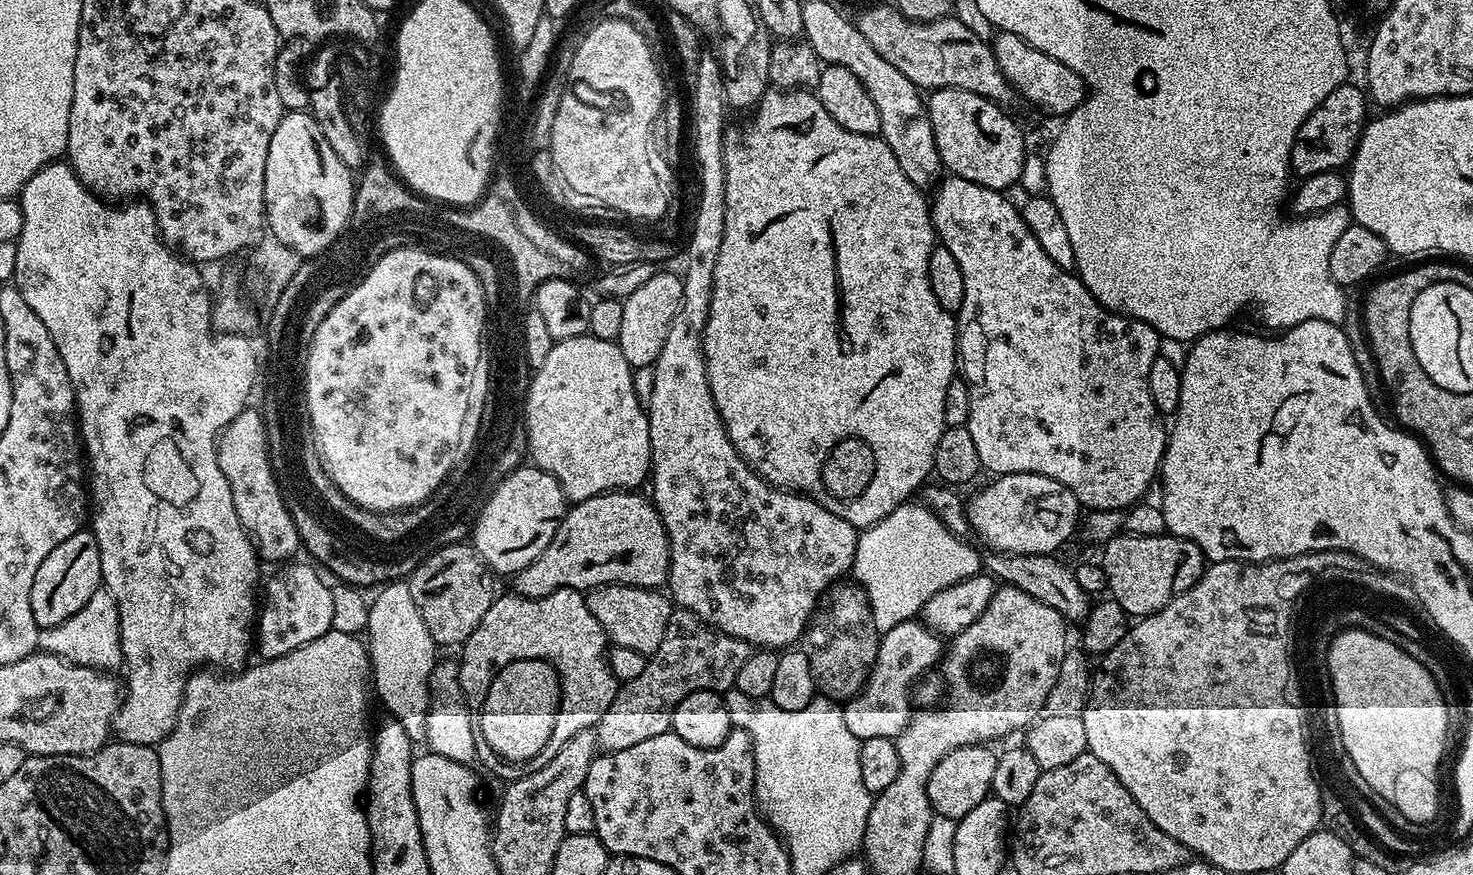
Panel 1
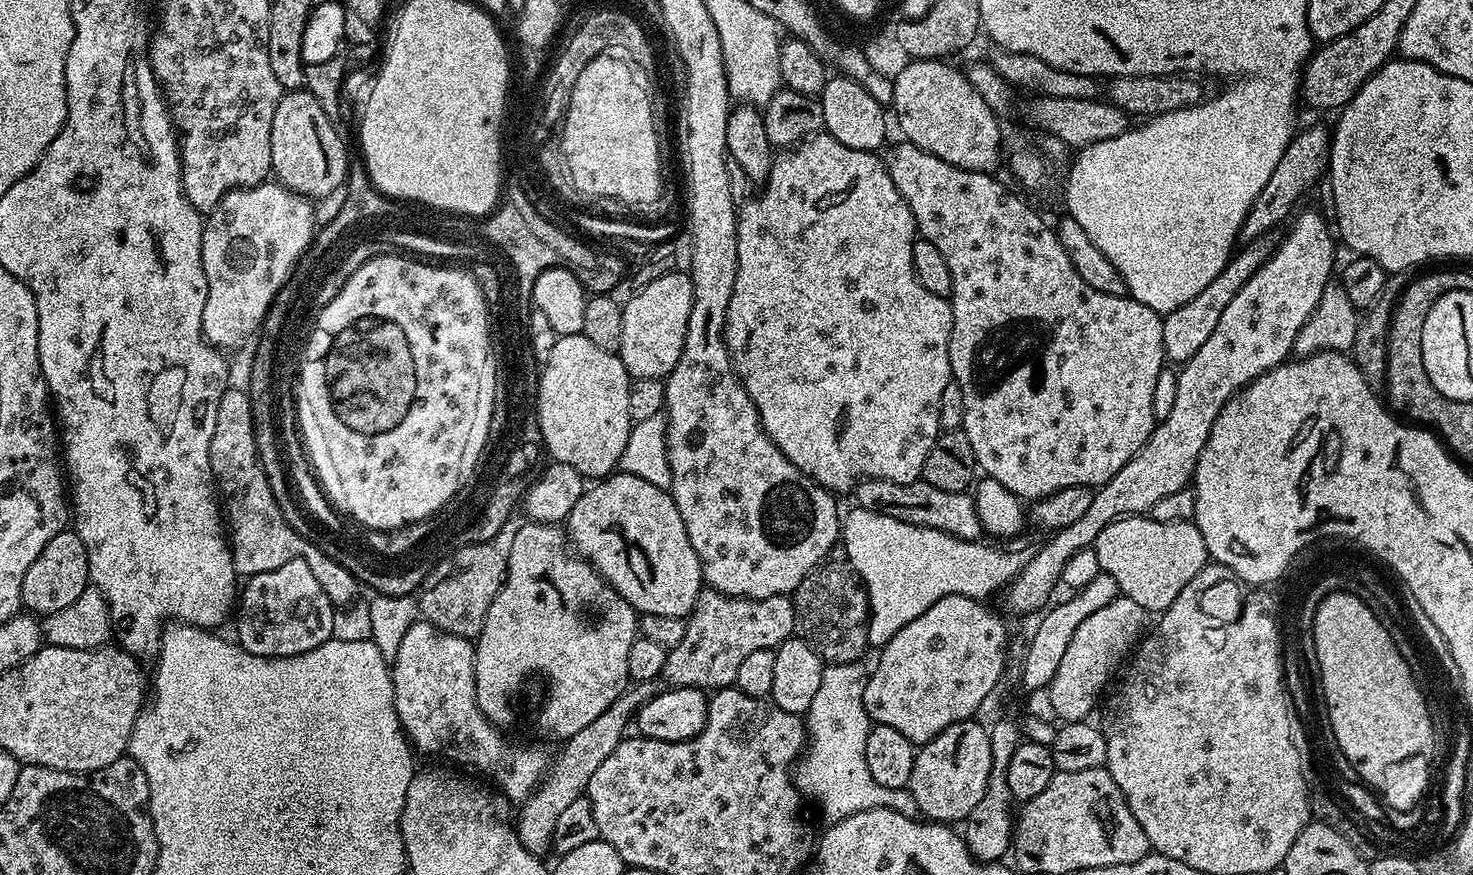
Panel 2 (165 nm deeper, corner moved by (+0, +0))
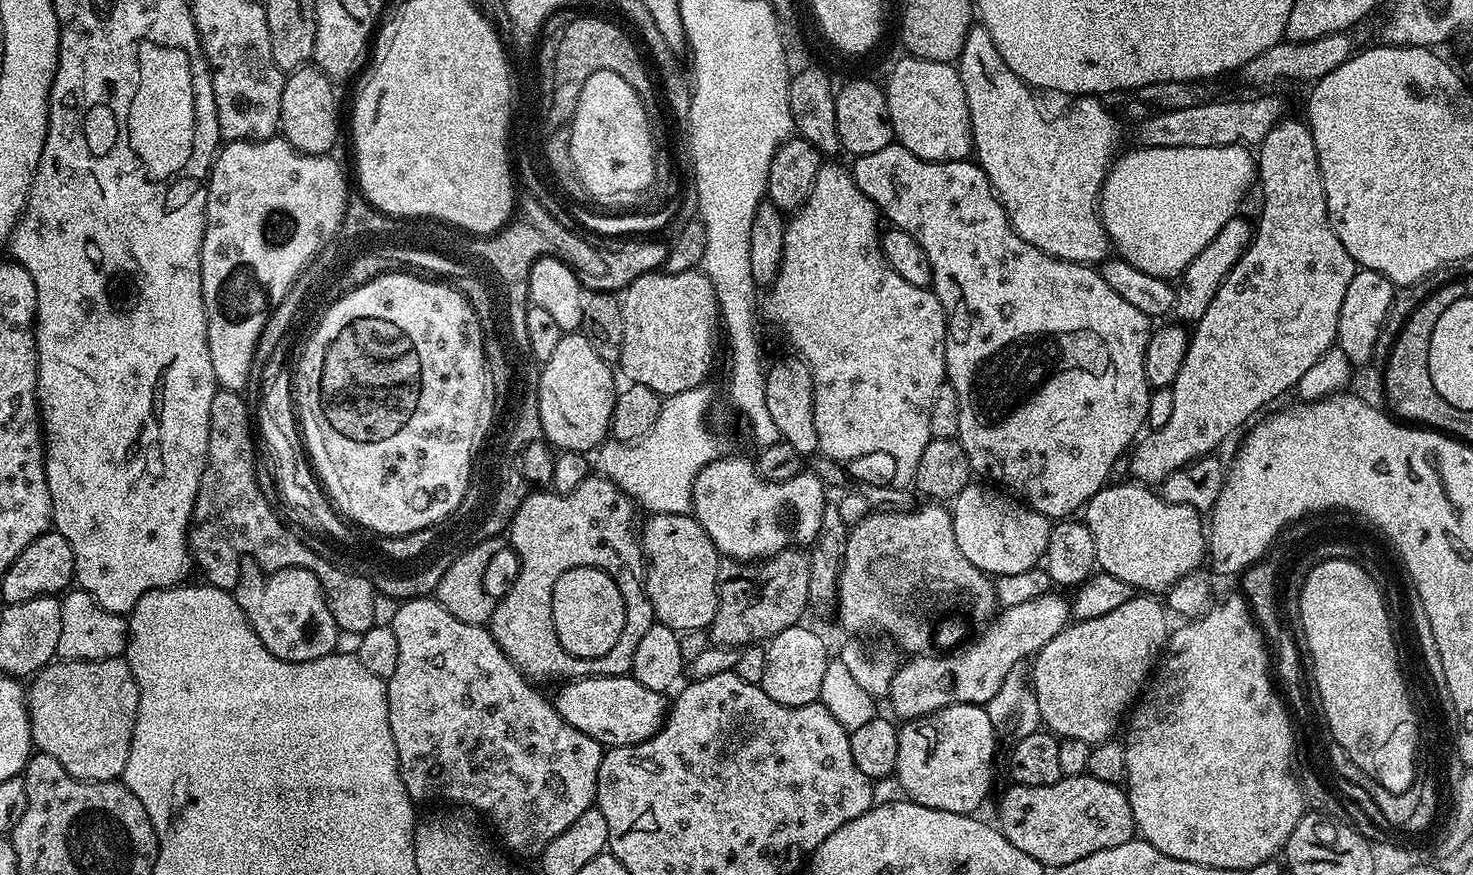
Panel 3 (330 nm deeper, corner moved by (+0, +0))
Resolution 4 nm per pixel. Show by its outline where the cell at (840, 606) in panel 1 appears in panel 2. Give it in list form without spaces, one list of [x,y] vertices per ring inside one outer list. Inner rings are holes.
[[[825,562],[797,586],[794,593],[796,632],[814,649],[825,665],[854,664],[870,648],[868,643],[868,590],[847,563]]]

